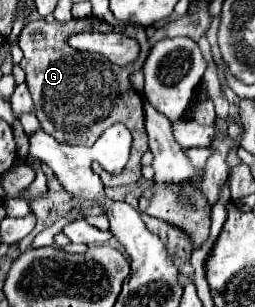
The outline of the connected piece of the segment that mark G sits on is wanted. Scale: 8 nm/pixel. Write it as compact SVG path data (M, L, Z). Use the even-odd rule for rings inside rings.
M84 17L84 19L72 19L68 23L60 23L60 21L52 21L52 23L46 23L44 19L40 21L28 21L22 31L20 31L20 37L18 37L18 47L22 49L24 53L24 59L20 63L20 67L26 71L26 83L28 83L28 89L32 93L32 99L34 99L34 113L40 121L40 127L50 133L58 143L64 143L64 145L86 145L86 147L92 147L96 143L96 139L114 123L126 123L128 129L132 131L132 155L130 155L130 161L128 161L128 181L124 179L124 175L110 175L106 173L98 163L92 163L92 169L94 173L100 175L102 183L106 187L120 187L120 185L134 185L142 179L142 165L140 165L140 159L142 155L148 151L148 135L144 131L144 101L140 99L140 95L136 95L136 91L132 91L132 85L128 83L132 71L140 71L144 63L132 63L128 67L120 67L120 65L114 65L110 63L108 59L104 59L102 55L96 55L96 53L86 53L86 51L76 51L72 47L66 45L66 37L70 33L78 33L78 31L88 31L88 29L98 29L98 31L112 31L112 27L104 21L100 21L98 17Z

